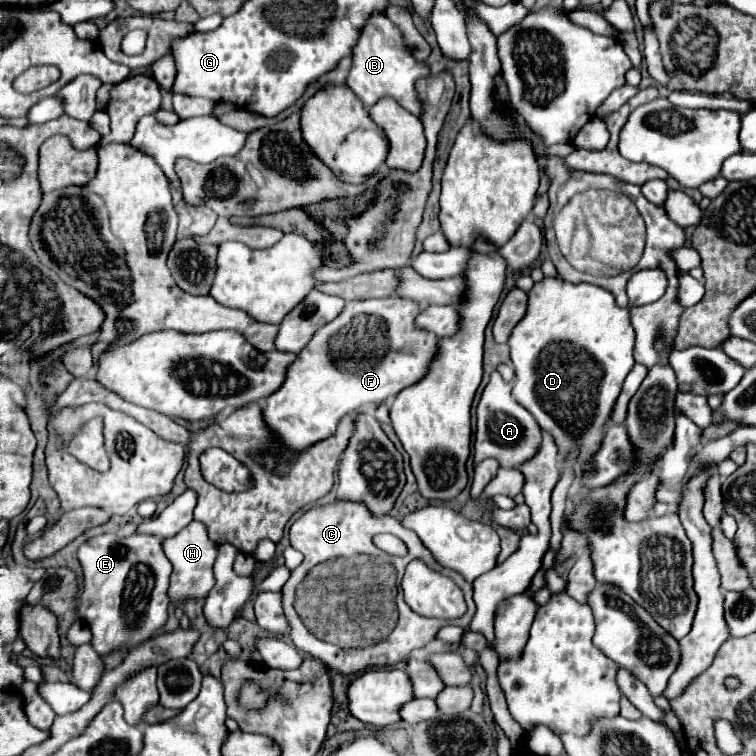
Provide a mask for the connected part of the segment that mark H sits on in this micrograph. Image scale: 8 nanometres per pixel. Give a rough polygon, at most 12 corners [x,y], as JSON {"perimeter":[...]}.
{"perimeter":[[192,521],[164,539],[174,603],[206,599],[218,545]]}

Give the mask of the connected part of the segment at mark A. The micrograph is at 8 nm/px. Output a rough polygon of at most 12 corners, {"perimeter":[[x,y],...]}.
{"perimeter":[[492,373],[478,405],[474,463],[532,459],[542,443],[512,383]]}

